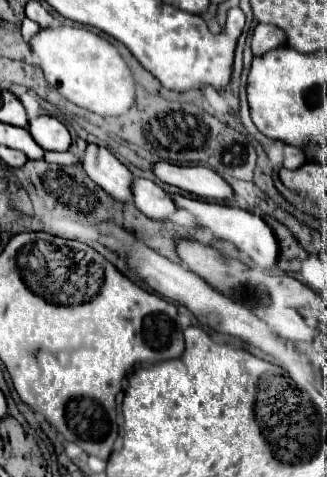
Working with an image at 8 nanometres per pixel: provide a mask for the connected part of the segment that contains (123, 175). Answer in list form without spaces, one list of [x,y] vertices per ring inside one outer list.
[[[88,144],[82,154],[82,168],[112,198],[122,200],[122,202],[130,200],[132,174],[108,148]]]

